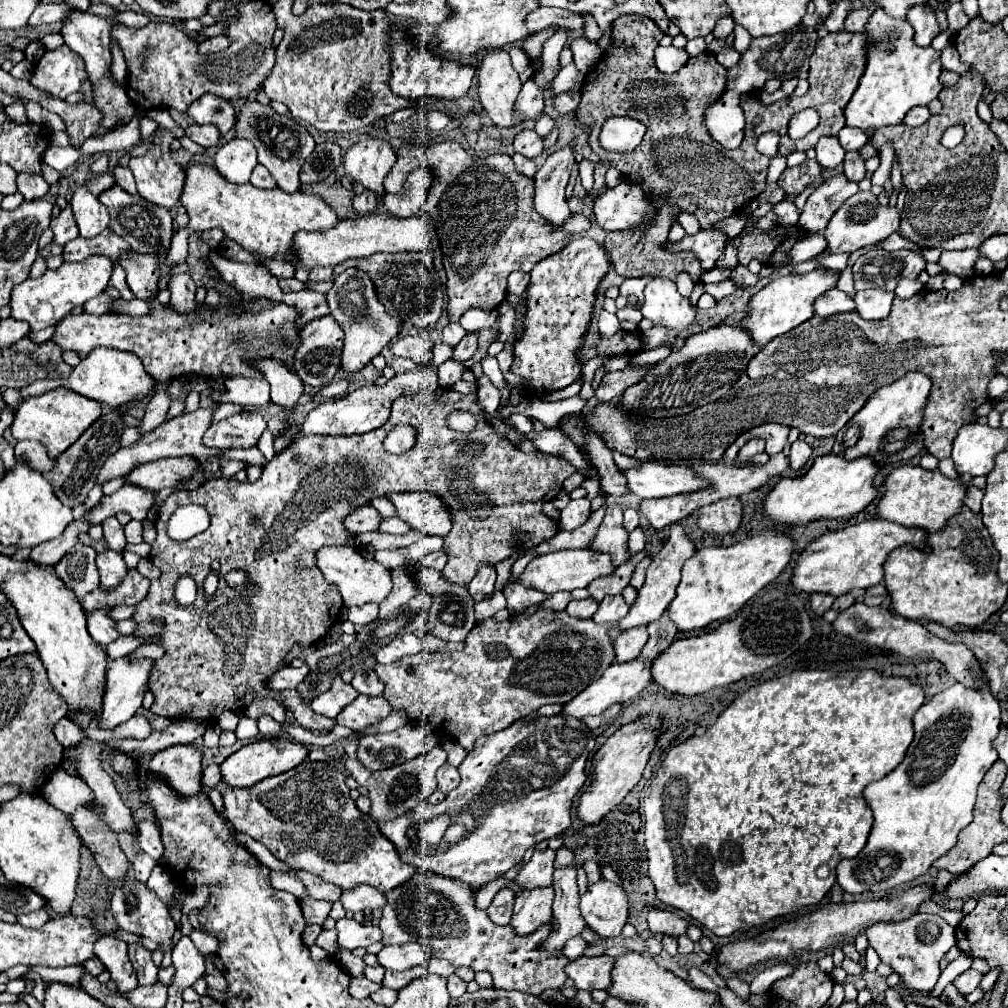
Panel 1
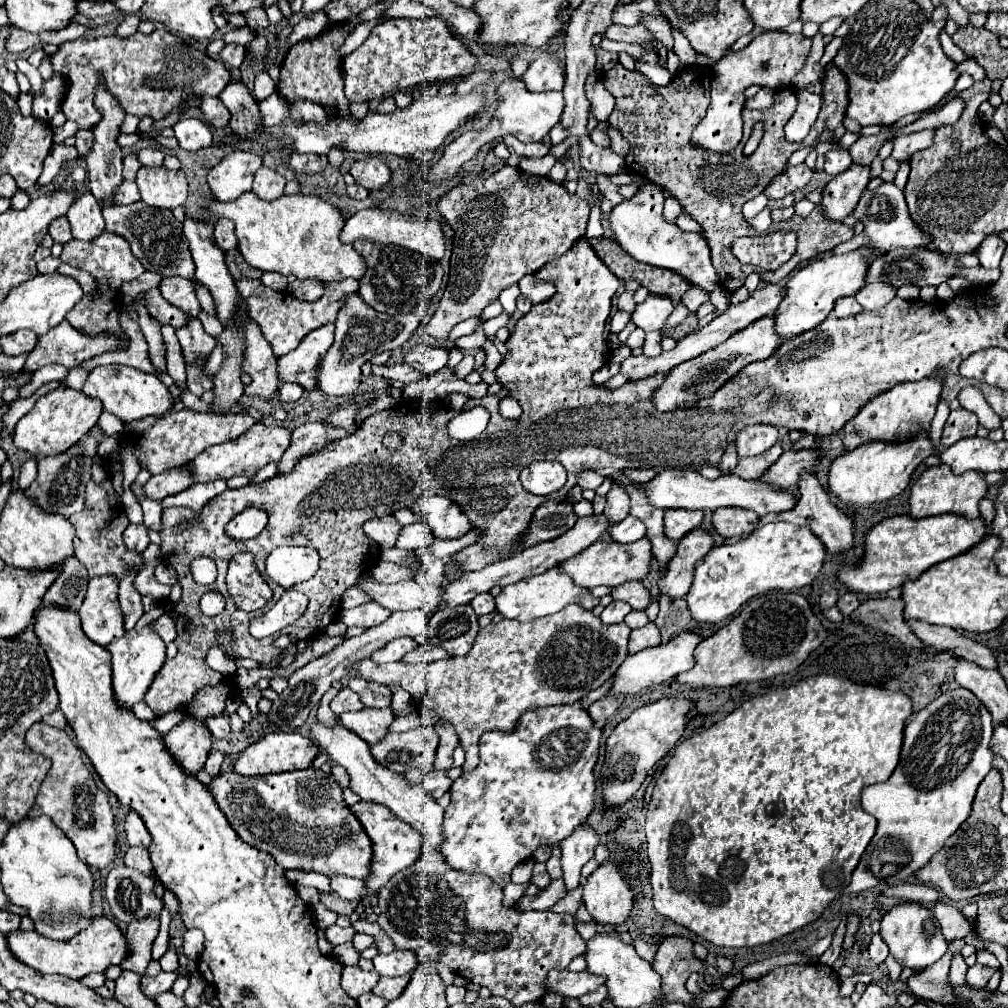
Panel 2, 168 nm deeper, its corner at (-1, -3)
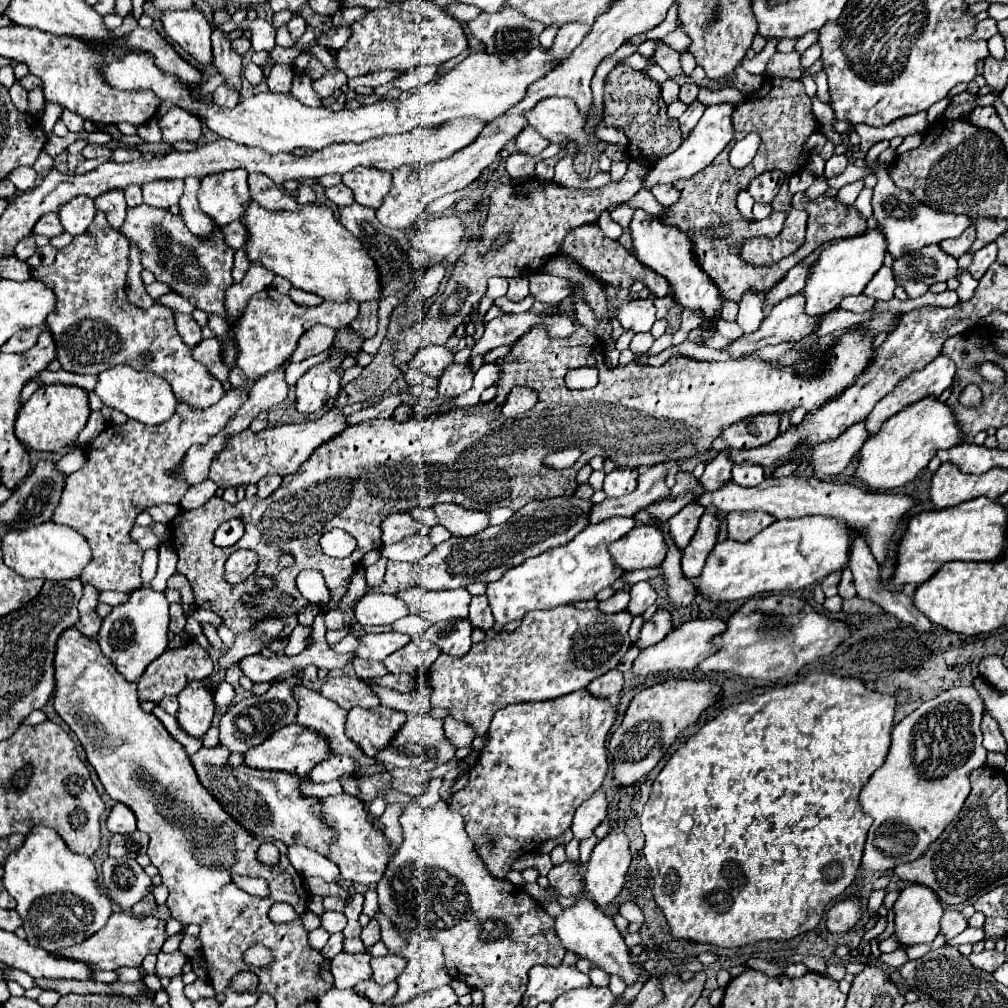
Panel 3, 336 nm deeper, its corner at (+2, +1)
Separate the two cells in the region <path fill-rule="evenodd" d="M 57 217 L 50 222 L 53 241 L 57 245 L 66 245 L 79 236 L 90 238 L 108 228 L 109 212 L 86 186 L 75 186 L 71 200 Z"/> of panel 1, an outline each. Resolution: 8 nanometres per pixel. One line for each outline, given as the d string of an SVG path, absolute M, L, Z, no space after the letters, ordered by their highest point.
M75 186L70 203L79 236L90 238L103 232L108 228L110 222L109 212L105 205L99 202L86 186Z
M68 204L57 217L50 222L51 232L53 232L53 241L57 245L66 245L68 241L79 237L79 229L74 219L72 207Z

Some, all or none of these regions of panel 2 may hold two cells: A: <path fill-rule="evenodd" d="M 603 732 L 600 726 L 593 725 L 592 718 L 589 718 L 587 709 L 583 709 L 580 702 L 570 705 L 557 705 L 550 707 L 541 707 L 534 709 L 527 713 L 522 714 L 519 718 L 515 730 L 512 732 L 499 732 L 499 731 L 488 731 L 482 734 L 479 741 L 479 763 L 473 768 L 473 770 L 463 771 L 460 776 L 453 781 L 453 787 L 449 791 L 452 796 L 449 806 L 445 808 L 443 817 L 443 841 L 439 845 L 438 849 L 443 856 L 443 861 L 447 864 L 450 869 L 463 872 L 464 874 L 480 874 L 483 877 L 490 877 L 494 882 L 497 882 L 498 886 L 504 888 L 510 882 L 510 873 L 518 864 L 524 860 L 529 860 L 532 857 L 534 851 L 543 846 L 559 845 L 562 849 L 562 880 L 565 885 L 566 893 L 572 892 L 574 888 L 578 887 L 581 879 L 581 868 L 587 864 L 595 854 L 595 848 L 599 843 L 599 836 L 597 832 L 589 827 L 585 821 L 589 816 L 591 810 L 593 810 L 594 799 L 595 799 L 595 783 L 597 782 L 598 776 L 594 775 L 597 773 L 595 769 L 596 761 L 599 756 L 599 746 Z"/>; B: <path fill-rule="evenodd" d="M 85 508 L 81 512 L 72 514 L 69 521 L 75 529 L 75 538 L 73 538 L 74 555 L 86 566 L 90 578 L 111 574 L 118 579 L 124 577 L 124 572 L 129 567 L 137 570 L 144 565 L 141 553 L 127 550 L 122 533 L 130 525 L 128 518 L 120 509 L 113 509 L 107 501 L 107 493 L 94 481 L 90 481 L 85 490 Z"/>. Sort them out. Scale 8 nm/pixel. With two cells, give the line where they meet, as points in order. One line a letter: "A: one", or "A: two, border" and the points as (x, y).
A: two, border (585, 823), (582, 823), (559, 844)
B: one

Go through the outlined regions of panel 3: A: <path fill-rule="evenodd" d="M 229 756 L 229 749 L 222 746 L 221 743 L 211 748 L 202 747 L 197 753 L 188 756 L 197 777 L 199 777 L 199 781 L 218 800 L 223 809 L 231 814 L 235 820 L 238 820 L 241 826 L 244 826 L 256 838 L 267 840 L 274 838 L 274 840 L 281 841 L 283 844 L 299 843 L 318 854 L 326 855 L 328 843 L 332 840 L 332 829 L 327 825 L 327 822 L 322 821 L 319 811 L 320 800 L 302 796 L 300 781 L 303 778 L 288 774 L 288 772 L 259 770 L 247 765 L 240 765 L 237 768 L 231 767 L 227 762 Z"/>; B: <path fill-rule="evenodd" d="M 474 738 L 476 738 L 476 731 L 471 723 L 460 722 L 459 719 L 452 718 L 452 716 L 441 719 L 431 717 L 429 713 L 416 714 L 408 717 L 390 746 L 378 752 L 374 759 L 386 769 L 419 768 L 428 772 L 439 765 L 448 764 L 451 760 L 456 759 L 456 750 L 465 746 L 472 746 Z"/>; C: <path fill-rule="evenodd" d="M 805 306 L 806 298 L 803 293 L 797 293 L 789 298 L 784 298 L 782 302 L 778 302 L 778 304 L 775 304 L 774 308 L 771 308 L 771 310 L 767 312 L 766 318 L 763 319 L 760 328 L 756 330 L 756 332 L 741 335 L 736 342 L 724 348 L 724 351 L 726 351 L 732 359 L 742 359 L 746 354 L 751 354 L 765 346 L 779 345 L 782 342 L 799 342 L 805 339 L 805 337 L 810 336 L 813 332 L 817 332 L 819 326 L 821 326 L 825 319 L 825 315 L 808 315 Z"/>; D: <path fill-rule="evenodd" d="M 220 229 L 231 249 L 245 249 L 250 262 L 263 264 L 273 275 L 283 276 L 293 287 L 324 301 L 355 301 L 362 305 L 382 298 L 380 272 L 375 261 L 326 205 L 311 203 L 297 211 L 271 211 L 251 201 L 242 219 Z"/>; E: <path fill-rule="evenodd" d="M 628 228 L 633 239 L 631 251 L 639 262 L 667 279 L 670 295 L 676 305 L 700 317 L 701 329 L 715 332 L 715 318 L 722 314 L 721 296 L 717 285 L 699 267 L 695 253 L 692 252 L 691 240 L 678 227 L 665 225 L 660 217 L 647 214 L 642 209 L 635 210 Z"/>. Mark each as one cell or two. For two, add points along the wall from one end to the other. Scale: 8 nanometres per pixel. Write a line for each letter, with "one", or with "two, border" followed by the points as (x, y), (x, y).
A: one
B: two, border (444, 719), (444, 733), (457, 748)
C: one
D: two, border (242, 218), (242, 222), (248, 231), (248, 239), (244, 248)
E: one

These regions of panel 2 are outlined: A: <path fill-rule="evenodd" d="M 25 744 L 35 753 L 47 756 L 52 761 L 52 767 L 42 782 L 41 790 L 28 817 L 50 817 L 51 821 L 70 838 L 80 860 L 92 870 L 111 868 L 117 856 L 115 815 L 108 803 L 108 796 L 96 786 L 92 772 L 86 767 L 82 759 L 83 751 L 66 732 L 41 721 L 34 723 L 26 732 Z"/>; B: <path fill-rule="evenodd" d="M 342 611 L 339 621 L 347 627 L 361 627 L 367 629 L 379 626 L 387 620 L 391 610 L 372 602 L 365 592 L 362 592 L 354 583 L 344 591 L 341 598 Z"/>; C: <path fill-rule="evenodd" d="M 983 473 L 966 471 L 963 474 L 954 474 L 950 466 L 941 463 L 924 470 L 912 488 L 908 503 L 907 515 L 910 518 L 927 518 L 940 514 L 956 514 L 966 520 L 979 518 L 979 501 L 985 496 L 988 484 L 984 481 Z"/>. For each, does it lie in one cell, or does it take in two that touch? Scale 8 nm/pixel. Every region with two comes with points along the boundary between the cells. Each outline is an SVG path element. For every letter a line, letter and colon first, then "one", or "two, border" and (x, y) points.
A: one
B: two, border (371, 601), (356, 605), (342, 609)
C: one

